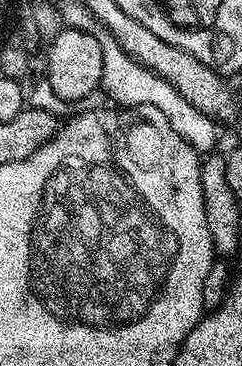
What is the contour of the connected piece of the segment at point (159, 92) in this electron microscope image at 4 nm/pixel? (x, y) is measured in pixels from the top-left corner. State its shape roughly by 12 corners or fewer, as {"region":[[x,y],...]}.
{"region":[[107,39],[101,89],[119,107],[157,107],[200,155],[220,126]]}

